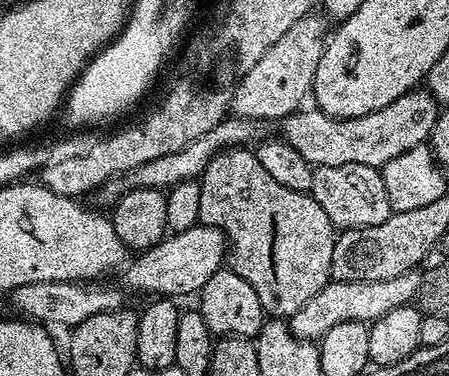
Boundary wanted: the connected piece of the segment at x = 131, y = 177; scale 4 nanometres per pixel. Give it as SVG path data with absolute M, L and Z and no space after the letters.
M225 118L217 125L213 125L213 129L209 129L209 133L197 137L197 141L189 141L189 145L185 145L185 149L177 149L177 153L165 153L165 157L145 161L145 165L137 165L137 169L128 171L126 175L117 175L110 179L108 183L103 184L102 194L107 194L108 200L114 201L125 192L138 187L166 192L178 183L184 183L190 179L199 179L204 169L209 165L209 161L213 161L213 157L217 157L222 151L250 144L250 139L256 138L255 140L258 140L260 138L259 127L260 124L253 119Z

